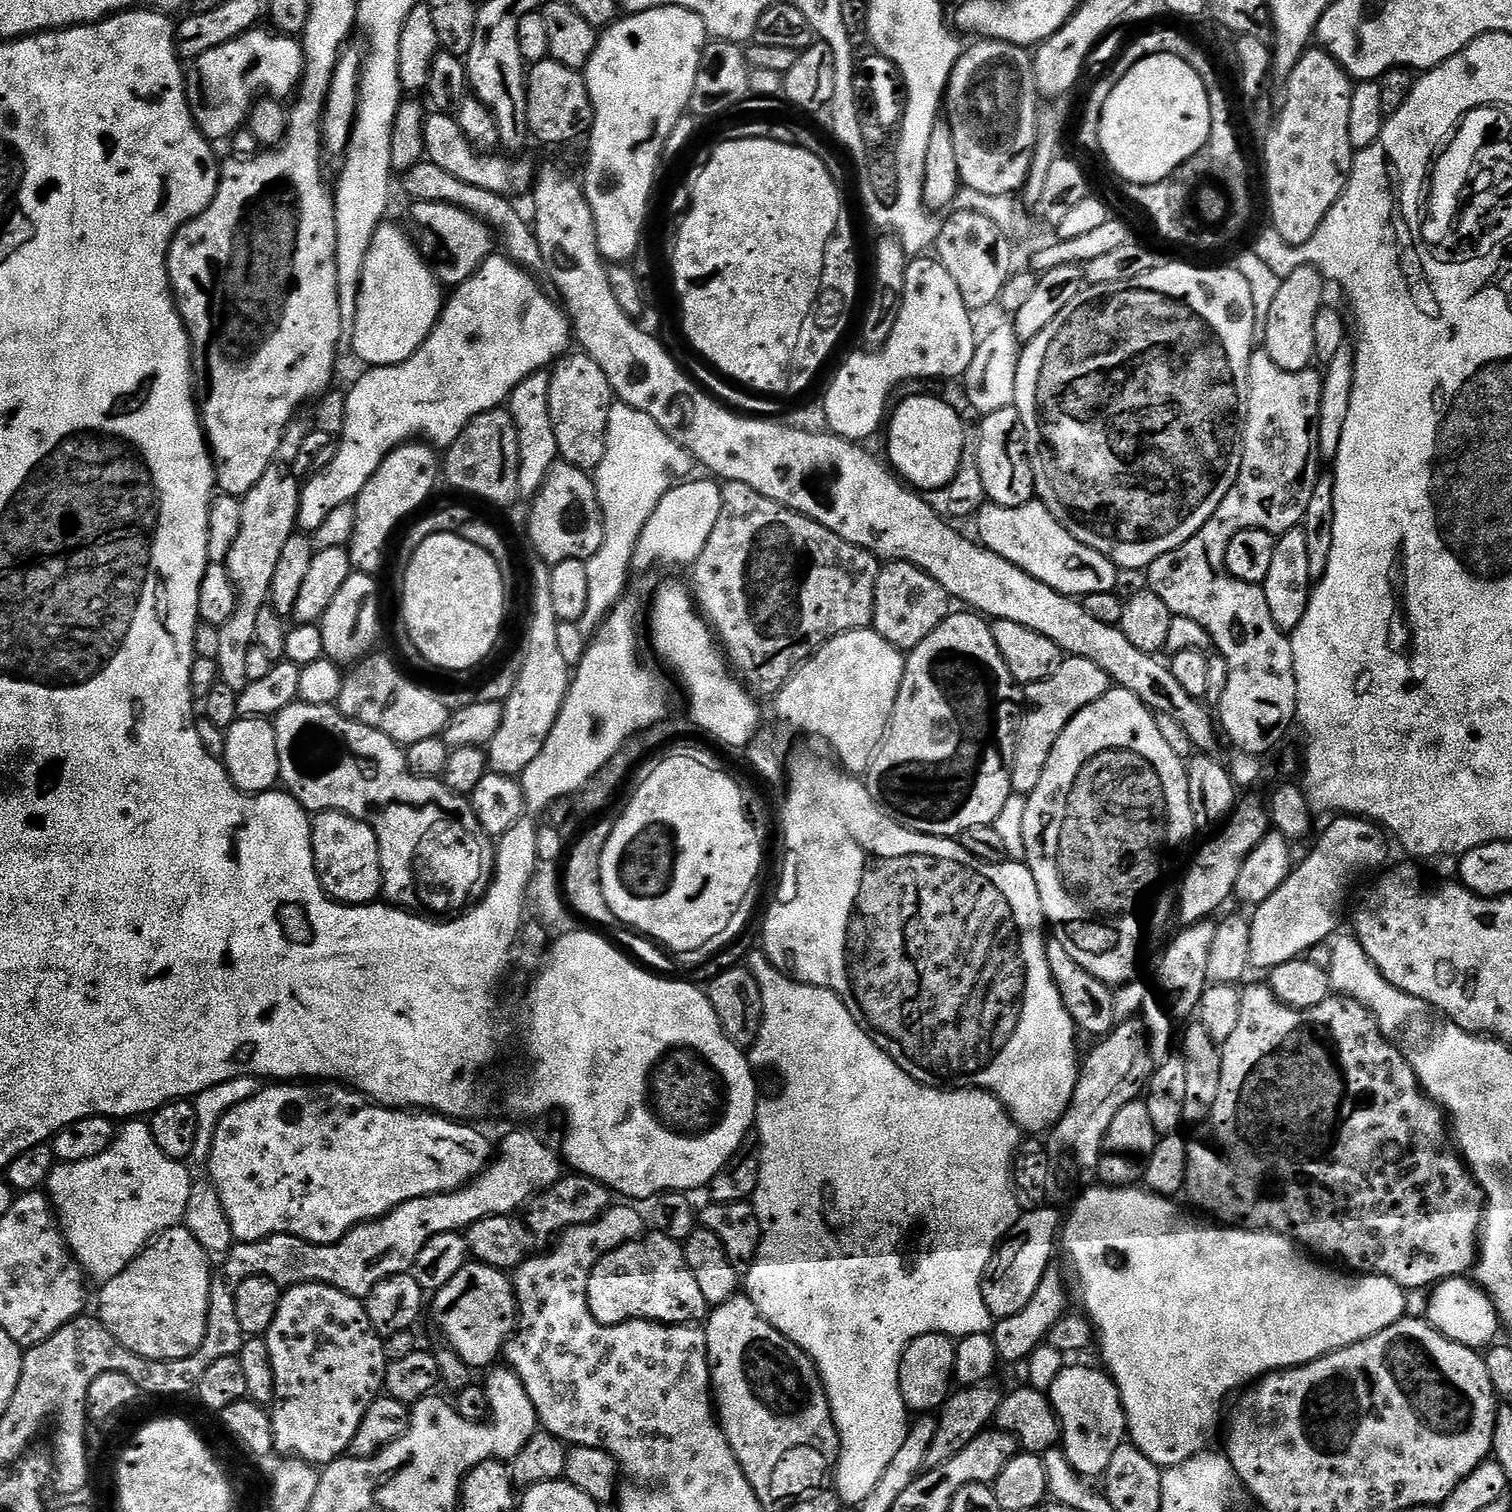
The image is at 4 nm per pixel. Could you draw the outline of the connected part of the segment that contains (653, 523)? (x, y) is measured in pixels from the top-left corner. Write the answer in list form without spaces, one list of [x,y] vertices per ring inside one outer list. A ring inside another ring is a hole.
[[[696,479],[677,484],[665,494],[662,502],[658,502],[638,538],[632,559],[633,573],[648,572],[651,568],[687,569],[700,557],[706,542],[710,542],[710,533],[714,530],[714,522],[718,522],[718,513],[722,511],[722,494],[721,485],[715,479]]]

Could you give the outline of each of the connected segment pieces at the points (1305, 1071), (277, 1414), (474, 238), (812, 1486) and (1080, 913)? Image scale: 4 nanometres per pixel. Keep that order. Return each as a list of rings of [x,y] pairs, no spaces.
[[[1264,982],[1252,984],[1248,989],[1245,987],[1240,1001],[1242,1014],[1238,1014],[1238,1026],[1220,1048],[1220,1081],[1214,1110],[1208,1115],[1203,1129],[1205,1132],[1197,1140],[1188,1140],[1184,1183],[1186,1196],[1221,1225],[1287,1236],[1307,1249],[1313,1257],[1329,1265],[1361,1276],[1390,1278],[1390,1282],[1405,1290],[1428,1290],[1444,1280],[1467,1277],[1475,1269],[1478,1259],[1478,1237],[1480,1225],[1484,1223],[1486,1203],[1484,1191],[1468,1171],[1463,1159],[1454,1151],[1445,1113],[1425,1096],[1407,1056],[1380,1033],[1376,1017],[1357,1000],[1347,998],[1330,998],[1317,1008],[1307,1010],[1290,1008]]]
[[[293,1284],[281,1295],[278,1314],[274,1314],[274,1322],[270,1326],[266,1339],[274,1366],[274,1394],[276,1398],[270,1405],[270,1415],[275,1451],[281,1452],[281,1457],[284,1458],[312,1462],[316,1456],[317,1465],[333,1464],[335,1460],[341,1459],[351,1449],[354,1434],[358,1434],[358,1426],[362,1426],[362,1418],[366,1418],[366,1410],[370,1410],[373,1402],[381,1399],[384,1392],[384,1378],[381,1375],[386,1367],[384,1340],[370,1326],[370,1318],[364,1309],[364,1300],[346,1294],[329,1284]]]
[[[415,201],[412,207],[411,235],[420,255],[428,261],[441,285],[459,286],[468,281],[493,255],[494,233],[474,214],[442,202]]]
[[[746,1294],[731,1296],[725,1304],[715,1305],[709,1311],[706,1342],[708,1368],[712,1372],[714,1412],[736,1465],[746,1474],[760,1505],[772,1510],[779,1504],[784,1506],[815,1493],[827,1476],[829,1479],[840,1446],[820,1373],[812,1366],[800,1372],[800,1364],[792,1357],[794,1349],[788,1339],[760,1317],[754,1302]]]
[[[1113,686],[1105,696],[1098,698],[1098,702],[1081,710],[1069,722],[1066,730],[1062,730],[1050,754],[1050,762],[1042,774],[1042,782],[1038,782],[1038,786],[1027,797],[1026,819],[1022,821],[1022,838],[1026,838],[1026,863],[1030,874],[1034,874],[1034,882],[1038,882],[1038,898],[1042,902],[1044,918],[1051,935],[1058,942],[1062,942],[1062,946],[1066,946],[1066,954],[1074,958],[1080,969],[1101,984],[1124,986],[1135,981],[1136,971],[1140,968],[1140,951],[1155,936],[1163,934],[1164,927],[1168,924],[1168,915],[1171,912],[1173,915],[1174,901],[1178,896],[1177,876],[1181,871],[1180,859],[1184,856],[1184,847],[1191,842],[1196,832],[1196,823],[1190,810],[1188,770],[1185,761],[1180,760],[1178,754],[1174,754],[1174,750],[1170,750],[1170,745],[1163,740],[1154,713],[1138,698],[1134,698],[1130,690]]]

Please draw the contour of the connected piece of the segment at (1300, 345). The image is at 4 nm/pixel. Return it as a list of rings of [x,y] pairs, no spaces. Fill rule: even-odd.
[[[1299,268],[1283,277],[1281,288],[1275,295],[1266,319],[1266,338],[1263,351],[1274,358],[1274,366],[1286,372],[1307,372],[1313,367],[1316,351],[1314,350],[1314,318],[1322,306],[1326,281],[1315,268]]]

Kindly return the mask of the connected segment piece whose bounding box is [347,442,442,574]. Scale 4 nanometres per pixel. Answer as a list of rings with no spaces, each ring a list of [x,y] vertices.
[[[409,442],[396,448],[384,459],[382,466],[378,466],[374,478],[366,482],[354,501],[356,521],[352,524],[352,544],[347,545],[347,550],[357,573],[376,574],[383,566],[388,539],[411,512],[418,511],[427,502],[428,495],[436,488],[436,476],[438,480],[441,475],[441,464],[437,449],[424,442]]]

